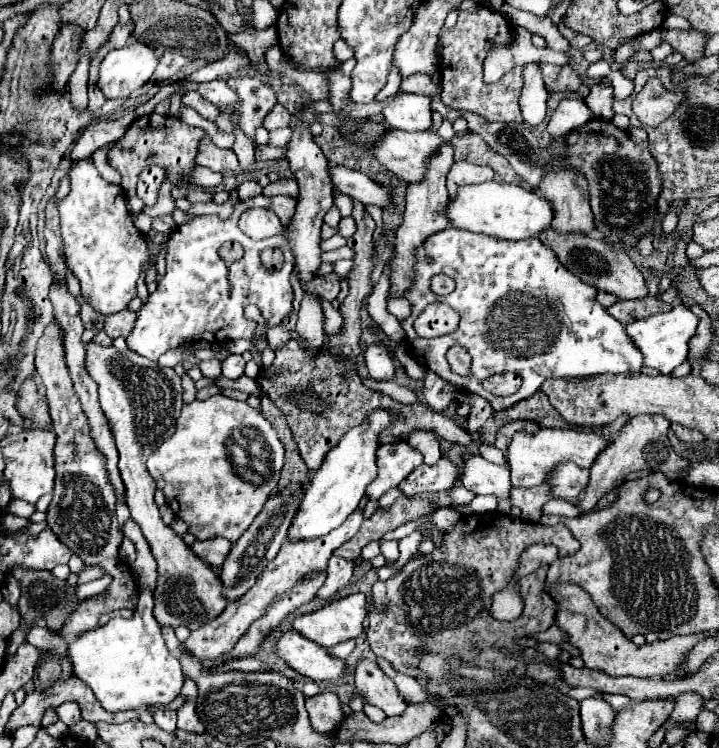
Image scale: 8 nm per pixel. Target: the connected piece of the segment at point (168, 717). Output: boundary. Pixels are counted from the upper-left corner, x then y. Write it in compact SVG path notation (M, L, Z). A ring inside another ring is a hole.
M156 710L154 722L166 732L174 732L176 730L176 710Z

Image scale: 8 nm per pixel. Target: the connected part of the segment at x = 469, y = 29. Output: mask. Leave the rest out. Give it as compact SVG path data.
M478 4L466 12L458 12L458 22L452 30L440 34L444 52L439 60L439 71L442 84L442 102L454 110L468 110L484 116L490 122L522 122L518 98L522 90L522 66L516 66L506 72L500 82L484 84L482 82L482 62L486 52L494 46L510 42L510 24L500 14L490 10L486 4Z

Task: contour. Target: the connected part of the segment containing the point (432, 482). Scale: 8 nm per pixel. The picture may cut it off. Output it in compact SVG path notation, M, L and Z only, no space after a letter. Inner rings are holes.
M440 458L434 466L422 464L420 468L416 468L408 478L404 478L404 482L400 482L400 488L406 496L418 496L424 492L446 492L454 488L458 476L458 466L448 458Z

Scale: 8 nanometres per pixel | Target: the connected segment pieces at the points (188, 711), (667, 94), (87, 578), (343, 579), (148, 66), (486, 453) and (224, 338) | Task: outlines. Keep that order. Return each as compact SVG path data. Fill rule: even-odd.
M192 700L186 702L178 710L178 728L188 730L188 732L202 732L204 730L204 724L200 722L200 718L196 714L196 704Z
M652 77L646 82L642 92L636 94L632 102L632 110L642 124L658 126L664 120L668 120L678 106L686 102L684 95L684 92L664 90L660 79Z
M99 566L87 567L84 571L80 573L78 578L78 584L80 585L80 584L84 584L84 583L99 579L103 575L105 575L105 572Z
M332 556L328 560L328 578L326 582L320 586L320 590L316 592L316 598L320 600L326 600L326 598L332 598L342 586L346 586L352 578L352 570L354 570L354 564L344 560L344 558L338 558L338 556Z
M132 40L120 50L110 50L100 64L100 82L106 98L126 98L142 88L154 74L158 56L152 46Z
M480 444L480 452L482 452L482 456L484 456L486 460L490 460L490 462L494 462L494 464L500 464L500 466L508 468L508 462L504 462L504 452L500 452L498 448L488 446L488 444Z
M254 196L248 200L242 200L236 204L234 214L228 220L220 220L218 216L200 216L194 218L190 224L178 226L170 240L168 240L168 252L166 252L166 274L164 278L158 282L158 288L150 294L148 302L142 306L142 310L138 312L138 320L136 326L132 330L132 334L126 338L126 344L130 350L134 350L136 354L148 358L148 360L158 360L166 350L172 348L180 348L184 344L190 342L198 342L198 340L206 340L210 344L220 342L226 344L230 340L256 340L256 328L258 324L252 320L246 320L244 316L244 306L246 304L254 304L260 308L262 318L266 320L266 330L262 332L262 338L266 338L266 332L278 324L282 324L290 312L292 312L292 286L290 286L290 260L292 260L292 252L288 248L288 242L278 236L278 238L268 238L268 240L252 240L248 236L242 236L240 228L238 228L238 218L244 210L248 208L270 208L272 212L276 212L276 216L284 225L291 222L292 214L296 210L296 199L292 196ZM234 248L240 248L238 258L234 256ZM266 248L280 248L284 254L284 264L278 272L268 272L262 262L260 262L260 252Z

